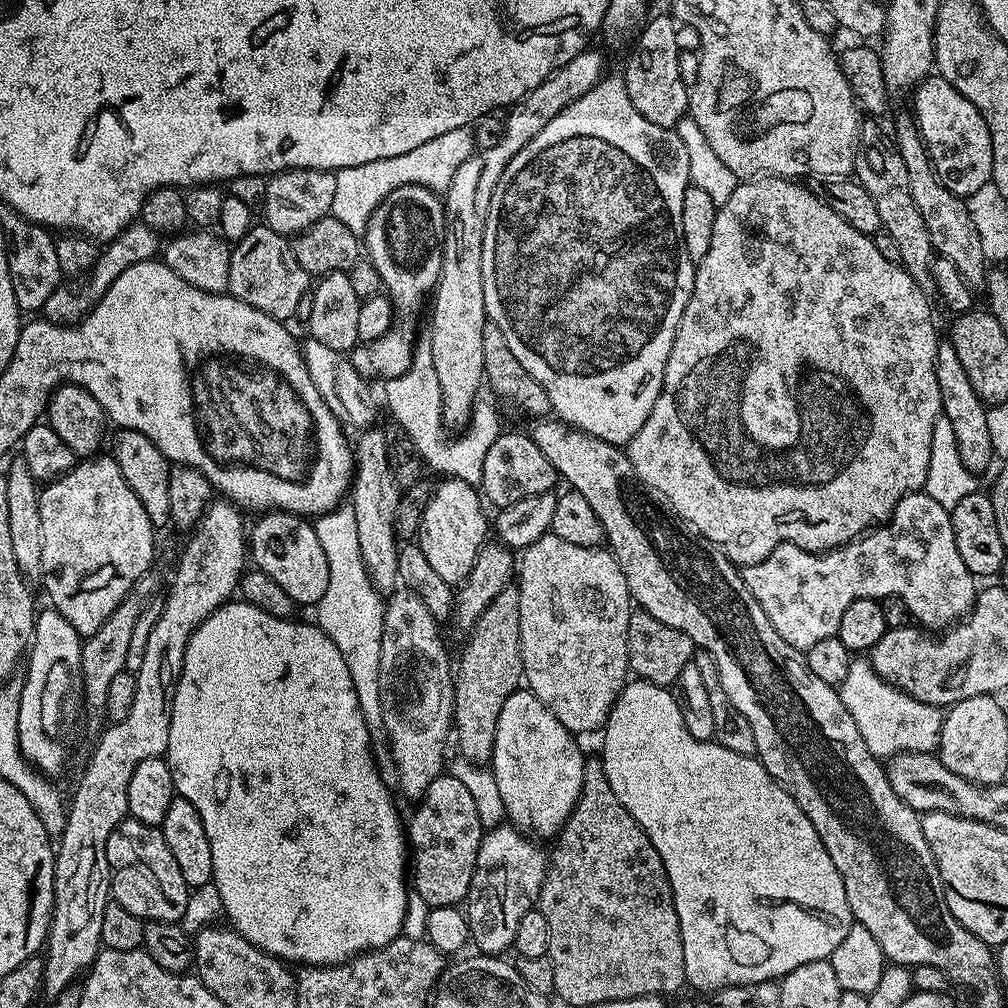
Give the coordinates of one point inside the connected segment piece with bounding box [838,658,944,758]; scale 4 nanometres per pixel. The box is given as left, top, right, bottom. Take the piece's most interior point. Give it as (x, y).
(891, 722)

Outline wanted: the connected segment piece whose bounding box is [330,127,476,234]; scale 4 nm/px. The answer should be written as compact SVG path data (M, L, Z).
M471 127L458 130L446 130L446 134L438 134L438 138L430 138L430 142L422 142L407 154L398 154L394 158L378 158L378 162L362 162L362 166L341 168L336 172L334 182L334 206L330 215L338 218L342 226L351 232L362 234L368 228L370 218L376 207L394 190L402 186L417 184L429 188L434 193L443 194L450 186L450 178L454 178L458 166L470 158L476 148L476 137Z

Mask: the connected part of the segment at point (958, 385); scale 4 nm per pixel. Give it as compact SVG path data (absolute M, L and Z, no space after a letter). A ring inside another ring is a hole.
M940 342L936 345L936 361L934 374L938 378L938 390L942 394L940 411L943 419L954 426L954 442L958 442L958 454L973 474L981 474L992 464L994 453L990 442L990 426L988 425L988 408L980 395L970 386L970 378L958 359L958 350L954 350L951 342Z

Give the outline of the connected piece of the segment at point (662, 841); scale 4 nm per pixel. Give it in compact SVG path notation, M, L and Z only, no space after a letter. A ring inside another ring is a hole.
M639 678L629 679L618 694L608 715L608 723L602 729L602 735L604 735L602 759L610 788L617 795L618 802L626 806L630 818L634 818L634 822L642 826L654 850L658 850L662 866L666 866L682 934L684 978L689 985L693 984L696 990L704 994L717 988L755 986L782 978L790 974L790 970L806 966L806 962L818 962L832 957L834 950L838 950L838 946L842 943L842 938L846 938L846 930L850 930L854 923L850 902L846 902L846 886L842 886L842 874L838 874L838 866L834 866L826 846L822 846L822 838L818 838L814 822L806 818L802 806L794 802L792 795L760 765L756 756L734 754L734 750L726 750L712 740L694 738L694 734L686 730L686 722L682 722L682 710L675 695L667 687Z

